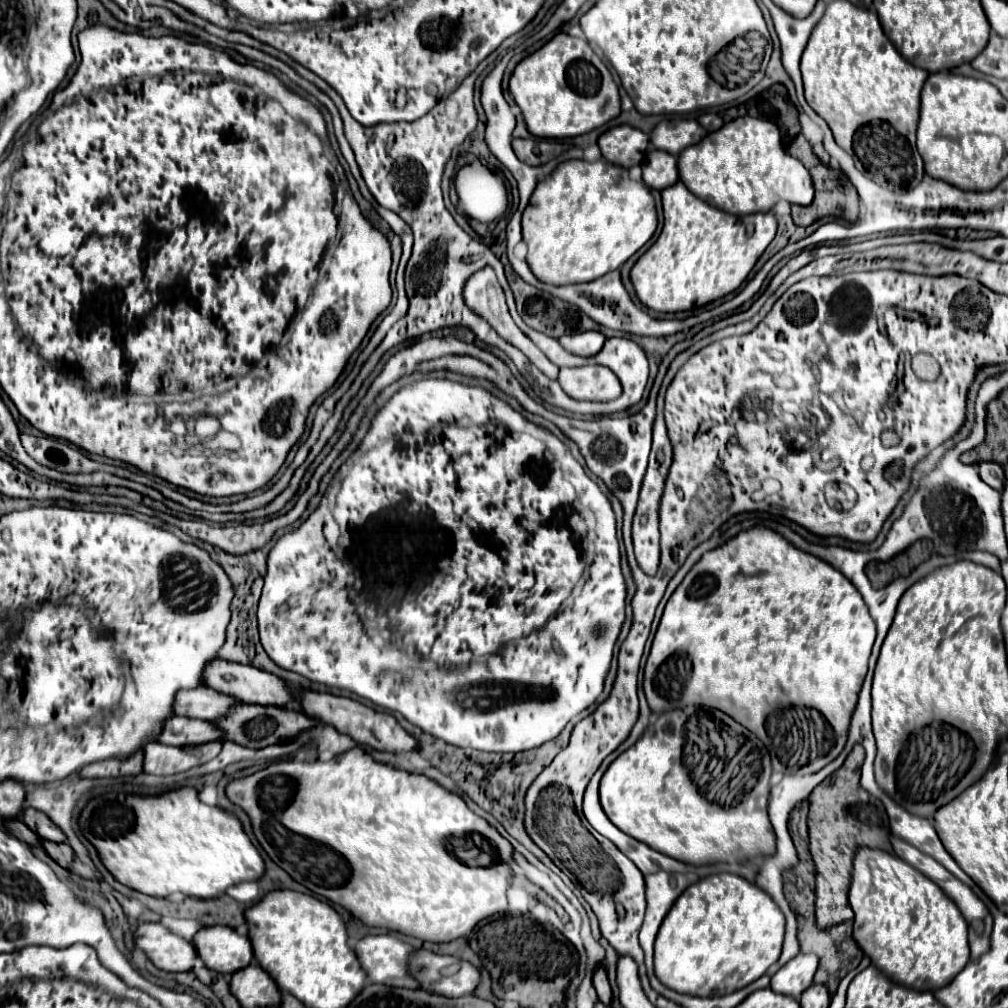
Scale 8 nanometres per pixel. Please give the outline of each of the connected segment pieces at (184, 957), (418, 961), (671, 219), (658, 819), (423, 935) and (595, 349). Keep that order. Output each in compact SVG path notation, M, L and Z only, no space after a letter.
M141 923L135 945L163 971L191 971L197 965L195 945L161 923Z
M419 949L415 961L411 961L411 973L423 981L423 989L443 993L447 997L471 995L481 983L479 969L469 961L437 955L425 949Z
M683 181L661 191L665 225L659 239L639 257L631 269L637 297L653 311L677 313L703 307L739 289L757 259L777 233L771 211L753 215L725 213L695 197Z
M685 707L661 713L657 721L645 729L643 737L609 765L601 779L599 795L601 807L611 823L655 851L691 865L717 861L735 863L775 851L775 833L767 817L769 777L769 753L749 729L719 709Z
M361 747L341 753L339 757L333 757L331 761L309 761L309 763L279 761L279 763L273 763L263 771L257 771L245 779L237 779L237 781L229 783L227 795L233 803L237 803L241 809L247 811L247 815L253 821L253 829L255 829L255 835L257 835L261 847L267 851L267 855L279 867L283 867L297 883L305 885L309 891L313 891L333 903L347 907L355 917L359 917L369 927L385 927L385 929L393 929L393 931L399 931L399 933L405 933L411 937L419 937L423 941L447 943L447 941L453 941L453 939L473 933L481 921L507 911L507 889L509 889L509 883L513 877L511 865L515 863L513 845L505 837L501 837L499 831L487 819L475 815L457 793L447 791L437 781L433 781L425 775L415 775L415 773L399 771L395 767L377 763Z
M585 331L585 333L575 333L575 335L565 335L559 339L559 343L581 357L587 355L597 355L605 343L605 335L599 331Z

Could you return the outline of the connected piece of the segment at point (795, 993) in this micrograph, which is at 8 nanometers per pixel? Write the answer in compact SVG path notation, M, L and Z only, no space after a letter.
M797 953L789 963L785 963L773 977L771 989L781 995L789 995L799 999L801 993L813 983L813 975L817 971L819 957L813 953Z

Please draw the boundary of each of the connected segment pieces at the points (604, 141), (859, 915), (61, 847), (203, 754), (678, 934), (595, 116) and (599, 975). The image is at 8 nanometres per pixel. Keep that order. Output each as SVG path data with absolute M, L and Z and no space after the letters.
M631 125L613 127L599 137L599 149L603 157L609 163L627 169L643 161L647 147L649 147L649 137Z
M859 847L853 857L849 903L855 913L857 945L891 981L917 991L935 991L967 965L967 923L961 911L937 883L897 855Z
M45 841L43 843L45 851L65 869L71 869L71 863L75 861L75 851L67 845L67 843L51 843L51 841Z
M211 741L203 745L185 745L185 747L169 747L161 743L149 743L143 751L145 755L145 771L149 775L177 775L185 773L191 767L203 765L215 759L221 753L223 743Z
M733 873L709 875L689 885L675 901L661 923L655 939L655 975L663 985L677 993L691 993L699 997L733 993L761 975L779 961L785 935L785 915L763 889Z
M557 33L539 51L525 57L515 67L509 89L525 117L529 133L535 137L577 137L605 125L621 111L619 91L611 71L587 41L567 33Z
M597 967L595 977L593 977L593 985L595 985L595 991L597 991L597 995L599 995L599 1001L601 1001L605 1007L609 1007L611 1001L613 1001L613 993L611 993L611 985L609 985L609 979L607 979L605 969Z

